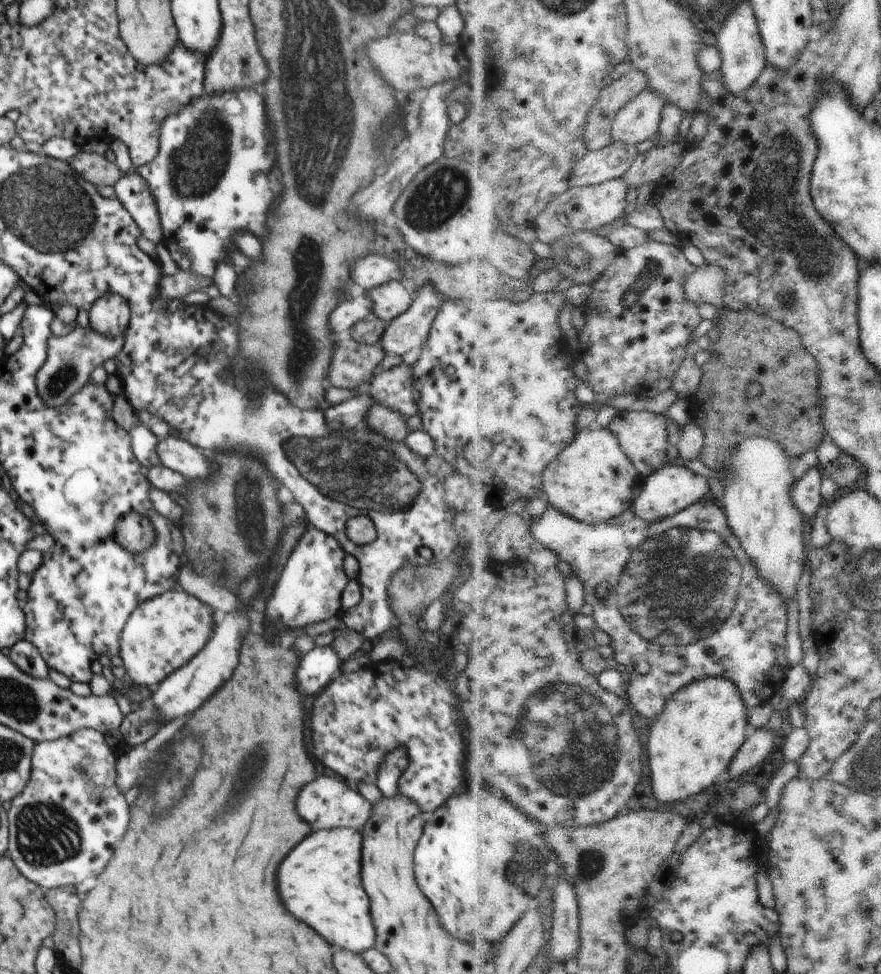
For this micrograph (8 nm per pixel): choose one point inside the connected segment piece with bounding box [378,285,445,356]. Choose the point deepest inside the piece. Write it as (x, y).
(410, 329)

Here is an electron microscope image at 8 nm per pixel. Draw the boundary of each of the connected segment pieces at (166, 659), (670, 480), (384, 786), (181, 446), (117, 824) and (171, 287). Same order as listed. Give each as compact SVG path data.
M170 590L140 603L120 634L120 654L126 674L138 686L160 684L166 674L190 662L208 642L212 632L212 610L184 590Z
M679 461L672 463L654 476L644 479L643 495L635 502L633 512L638 518L648 520L652 524L664 522L678 516L681 512L692 508L695 504L704 501L704 498L710 490L710 482L706 476L696 474L692 468Z
M402 747L394 748L384 756L384 764L380 764L380 770L377 771L378 782L375 784L384 797L392 798L399 793L398 780L406 766L408 766L408 758L406 758L406 750Z
M177 436L159 439L158 456L162 465L186 478L204 478L210 472L210 466L198 447Z
M81 728L52 742L37 742L32 754L30 780L26 788L10 802L9 843L7 856L16 868L48 894L54 888L76 886L86 878L98 876L112 858L112 848L130 824L126 796L116 786L117 754L106 746L103 734L93 728Z
M179 270L172 275L162 275L158 284L158 300L170 302L174 298L182 298L192 294L194 290L206 290L212 284L212 277L200 276L188 270Z

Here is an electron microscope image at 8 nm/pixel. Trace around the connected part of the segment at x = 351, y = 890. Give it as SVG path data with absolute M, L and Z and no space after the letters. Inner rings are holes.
M350 827L317 830L286 856L278 870L278 888L286 908L296 918L308 922L330 946L340 946L356 954L376 944L370 899L361 882L362 844L361 830Z

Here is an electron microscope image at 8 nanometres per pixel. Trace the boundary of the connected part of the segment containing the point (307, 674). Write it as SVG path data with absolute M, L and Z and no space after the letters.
M331 645L315 646L298 664L296 670L296 682L300 684L298 690L306 696L320 692L320 688L323 690L340 674L342 662Z

